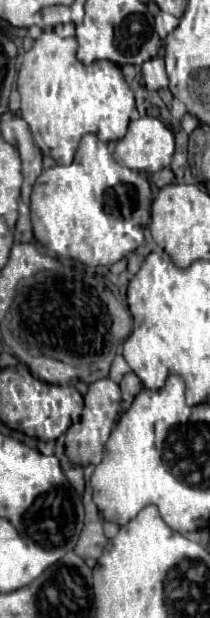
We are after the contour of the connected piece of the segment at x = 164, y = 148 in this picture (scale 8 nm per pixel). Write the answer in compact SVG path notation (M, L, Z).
M152 116L130 122L128 132L116 142L114 160L136 172L158 172L170 166L174 154L174 134Z

